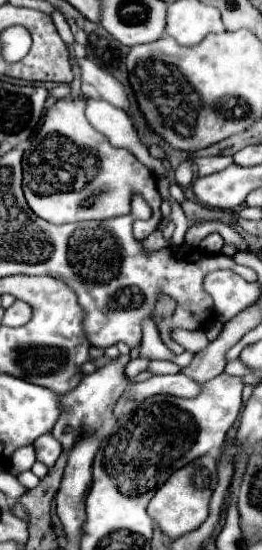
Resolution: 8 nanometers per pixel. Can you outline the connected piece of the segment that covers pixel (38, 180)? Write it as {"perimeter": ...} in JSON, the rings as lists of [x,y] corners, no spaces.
{"perimeter":[[[63,98],[57,100],[43,116],[43,124],[41,130],[37,130],[31,138],[31,146],[29,150],[23,154],[23,190],[25,190],[25,198],[31,206],[31,210],[41,216],[43,220],[51,222],[51,224],[67,224],[67,222],[81,222],[81,220],[111,220],[117,216],[125,216],[129,214],[131,206],[131,192],[141,192],[143,198],[147,200],[147,204],[153,210],[153,216],[145,222],[133,222],[133,236],[137,240],[147,238],[151,232],[157,230],[159,222],[161,222],[161,196],[157,192],[155,186],[155,176],[153,172],[143,166],[129,150],[125,148],[115,148],[109,144],[109,140],[97,132],[85,118],[85,98]]]}

